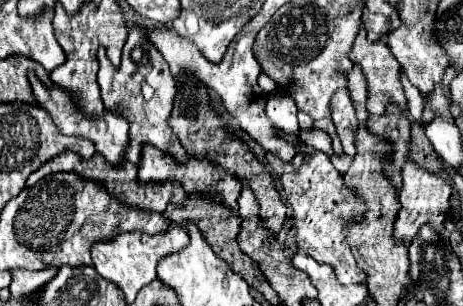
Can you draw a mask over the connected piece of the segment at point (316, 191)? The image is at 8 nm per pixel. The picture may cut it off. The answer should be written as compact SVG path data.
M317 150L309 156L303 168L295 170L291 162L283 162L275 158L275 154L267 154L267 166L273 174L279 174L285 202L293 208L293 228L297 230L299 248L313 256L319 264L333 266L341 284L363 284L367 272L357 268L355 256L347 246L347 238L343 238L343 226L347 226L353 216L363 218L363 200L355 198L353 190L347 190L347 186L343 184L343 176L333 168L329 156Z

